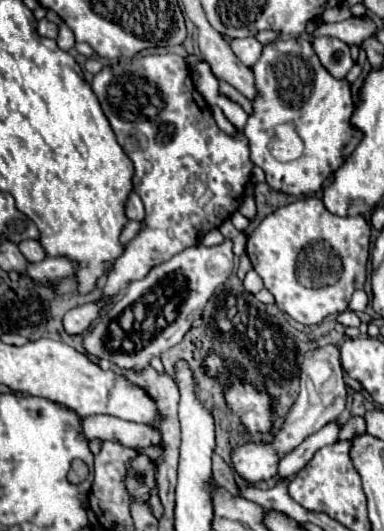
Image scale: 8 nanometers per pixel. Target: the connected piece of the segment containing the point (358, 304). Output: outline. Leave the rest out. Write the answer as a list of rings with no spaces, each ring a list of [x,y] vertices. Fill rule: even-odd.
[[[361,289],[361,291],[355,291],[353,293],[353,297],[351,297],[351,303],[349,303],[349,309],[351,311],[355,311],[355,313],[361,313],[361,311],[365,311],[365,307],[367,307],[367,293]]]

